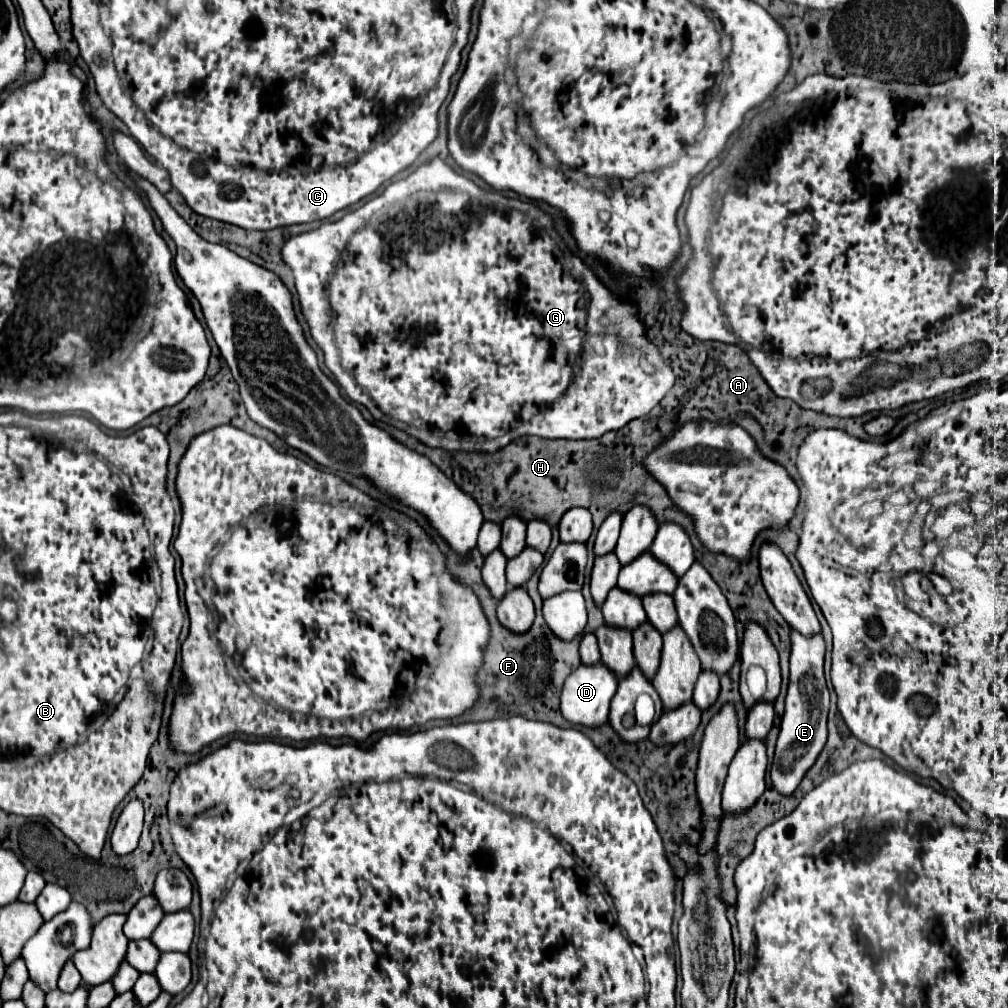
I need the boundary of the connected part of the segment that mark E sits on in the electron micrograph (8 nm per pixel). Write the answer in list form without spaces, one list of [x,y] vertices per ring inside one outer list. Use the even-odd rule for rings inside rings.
[[[790,630],[792,654],[790,654],[790,682],[786,694],[786,712],[782,716],[776,754],[772,762],[772,784],[780,794],[792,794],[810,766],[816,762],[818,754],[826,744],[826,716],[830,706],[830,696],[824,678],[824,638],[804,638]]]

